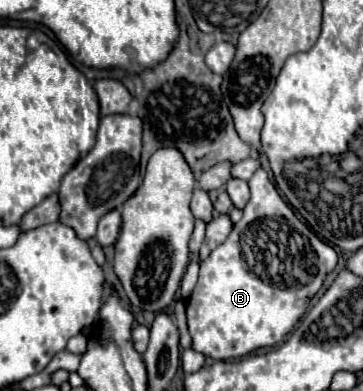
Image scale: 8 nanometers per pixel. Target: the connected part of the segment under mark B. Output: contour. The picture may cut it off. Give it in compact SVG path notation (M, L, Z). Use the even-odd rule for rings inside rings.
M258 169L252 175L252 179L248 181L248 187L250 187L252 197L250 197L248 205L244 207L242 219L234 225L228 239L222 245L218 245L206 261L202 261L198 283L196 283L192 295L188 297L188 303L186 303L188 331L192 335L192 347L202 355L206 355L210 359L220 359L220 361L226 361L230 357L242 357L242 355L248 355L248 353L260 349L260 347L272 347L272 345L280 343L292 331L292 327L298 323L298 319L306 313L310 297L316 295L316 291L322 287L322 281L336 267L336 261L338 261L336 251L330 245L326 245L324 241L320 241L294 215L294 211L278 195L276 187L272 185L272 181L268 179L268 173L264 169ZM266 245L284 245L284 247L292 247L292 249L302 247L302 251L300 251L302 255L292 255L292 249L288 249L288 253L290 253L288 257L292 261L292 267L294 267L294 261L298 263L302 259L302 267L300 267L302 275L292 275L292 269L288 273L286 259L282 261L284 263L282 271L276 271L274 275L266 273L262 277L258 271L252 271L248 267L248 261L246 261L246 251L250 247L266 247Z

